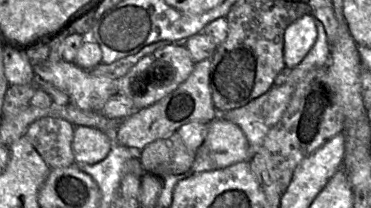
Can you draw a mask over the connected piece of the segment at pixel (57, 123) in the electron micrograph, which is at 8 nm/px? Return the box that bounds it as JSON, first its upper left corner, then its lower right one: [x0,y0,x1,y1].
[24,117,75,168]

